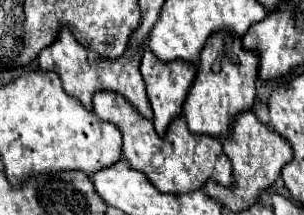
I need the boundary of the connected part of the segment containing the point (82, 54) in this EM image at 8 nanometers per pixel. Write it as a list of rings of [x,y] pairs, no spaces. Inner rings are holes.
[[[62,27],[62,33],[58,33],[56,41],[48,47],[42,49],[42,53],[38,55],[40,61],[40,69],[44,71],[54,71],[60,75],[64,91],[76,99],[82,101],[82,105],[86,109],[92,109],[92,97],[98,89],[108,89],[108,91],[116,91],[120,95],[124,95],[136,109],[140,115],[144,115],[146,119],[152,119],[152,107],[146,95],[146,85],[144,79],[140,75],[140,57],[142,57],[144,47],[138,53],[130,53],[126,51],[122,57],[118,59],[106,59],[94,51],[84,49],[76,37],[70,33],[70,29]]]

